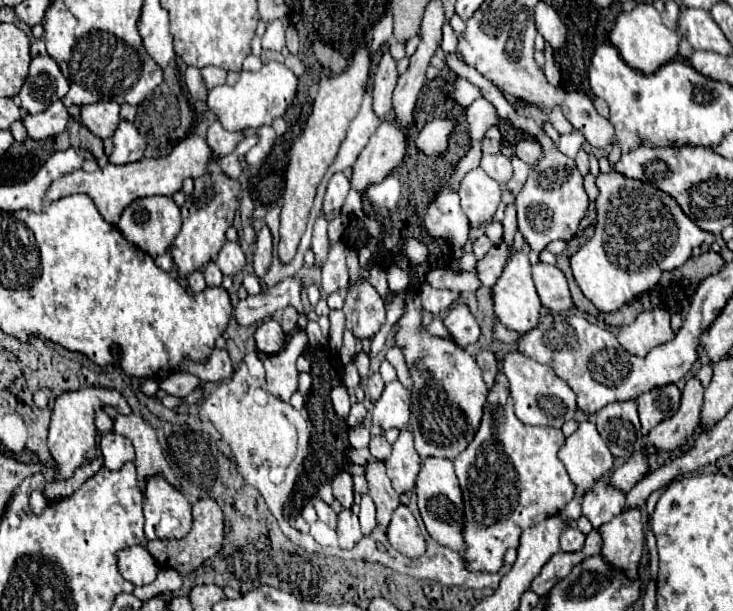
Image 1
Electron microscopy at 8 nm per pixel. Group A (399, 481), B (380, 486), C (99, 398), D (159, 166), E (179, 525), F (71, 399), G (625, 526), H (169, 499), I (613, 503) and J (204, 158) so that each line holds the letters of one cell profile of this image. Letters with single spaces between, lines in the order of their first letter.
A
B
C F
D J
E H
G
I

